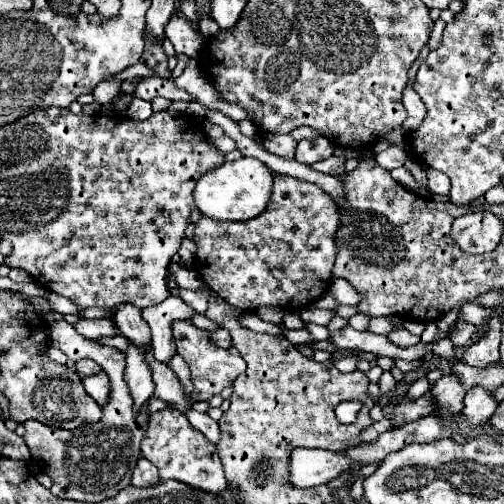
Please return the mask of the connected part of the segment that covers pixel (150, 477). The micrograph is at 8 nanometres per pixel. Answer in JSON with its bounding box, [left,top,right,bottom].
[132,457,160,487]

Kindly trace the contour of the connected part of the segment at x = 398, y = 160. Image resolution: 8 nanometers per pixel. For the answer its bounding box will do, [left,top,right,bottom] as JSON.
[376,147,408,169]

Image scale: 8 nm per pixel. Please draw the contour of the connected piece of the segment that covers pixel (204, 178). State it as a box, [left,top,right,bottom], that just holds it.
[194,157,272,221]

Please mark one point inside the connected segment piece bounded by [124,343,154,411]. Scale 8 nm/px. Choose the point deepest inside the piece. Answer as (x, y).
(137, 375)

